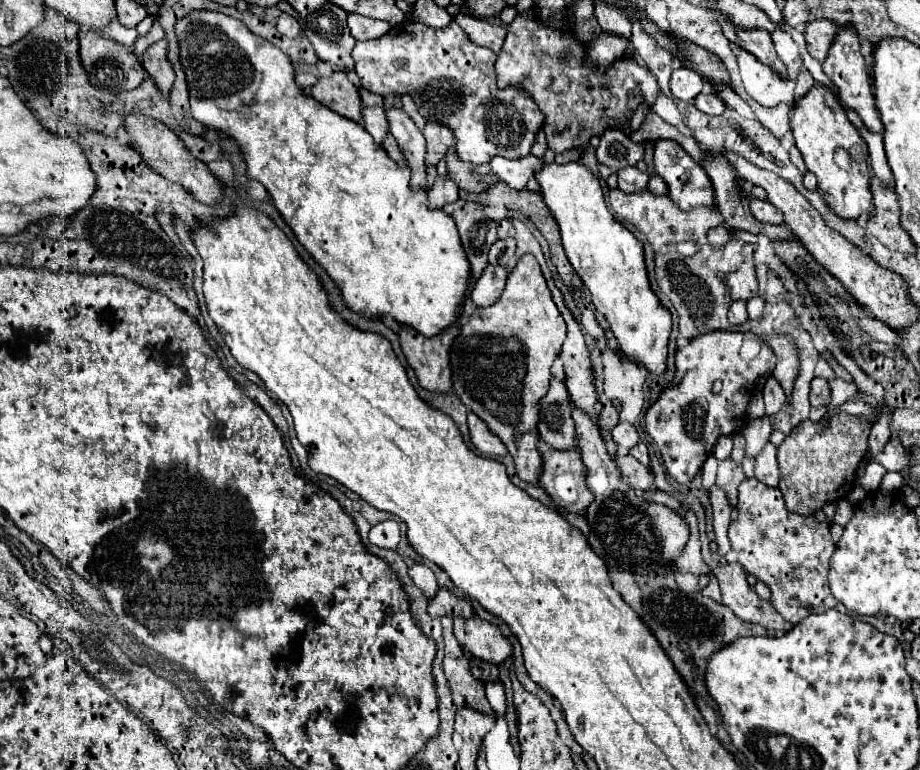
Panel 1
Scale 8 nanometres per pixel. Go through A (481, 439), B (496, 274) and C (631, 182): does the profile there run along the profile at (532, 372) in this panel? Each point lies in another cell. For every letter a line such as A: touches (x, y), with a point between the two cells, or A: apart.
A: touches (490, 429)
B: touches (500, 294)
C: apart

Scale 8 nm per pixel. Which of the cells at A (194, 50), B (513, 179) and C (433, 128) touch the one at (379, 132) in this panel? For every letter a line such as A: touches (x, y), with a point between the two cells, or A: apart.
A: touches (369, 134)
B: apart
C: apart

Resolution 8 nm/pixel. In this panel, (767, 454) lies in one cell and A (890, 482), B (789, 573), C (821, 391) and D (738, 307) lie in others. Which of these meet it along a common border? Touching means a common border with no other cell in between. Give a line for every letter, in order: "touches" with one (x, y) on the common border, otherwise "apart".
A: apart
B: touches (764, 483)
C: apart
D: apart

